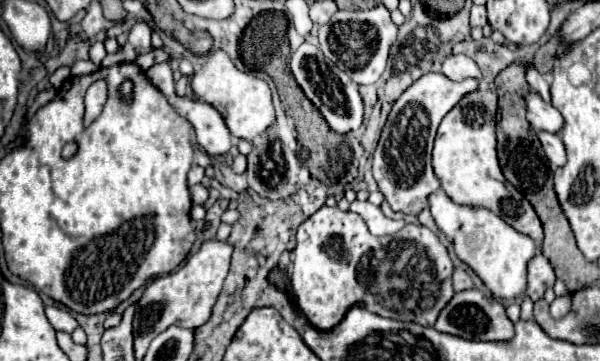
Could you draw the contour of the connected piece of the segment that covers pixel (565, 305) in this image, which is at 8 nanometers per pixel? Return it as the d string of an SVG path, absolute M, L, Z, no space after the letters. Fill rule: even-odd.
M566 295L566 297L556 297L556 299L552 301L552 305L550 305L552 317L564 317L568 311L570 311L570 295Z

